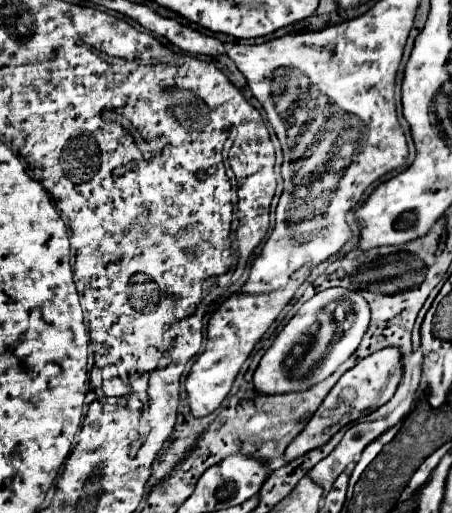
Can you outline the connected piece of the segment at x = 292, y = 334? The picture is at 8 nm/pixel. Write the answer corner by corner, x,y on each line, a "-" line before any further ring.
329,288
305,302
299,312
285,324
273,346
261,358
253,376
255,390
263,394
287,394
307,390
331,376
359,346
369,326
369,306
361,292

